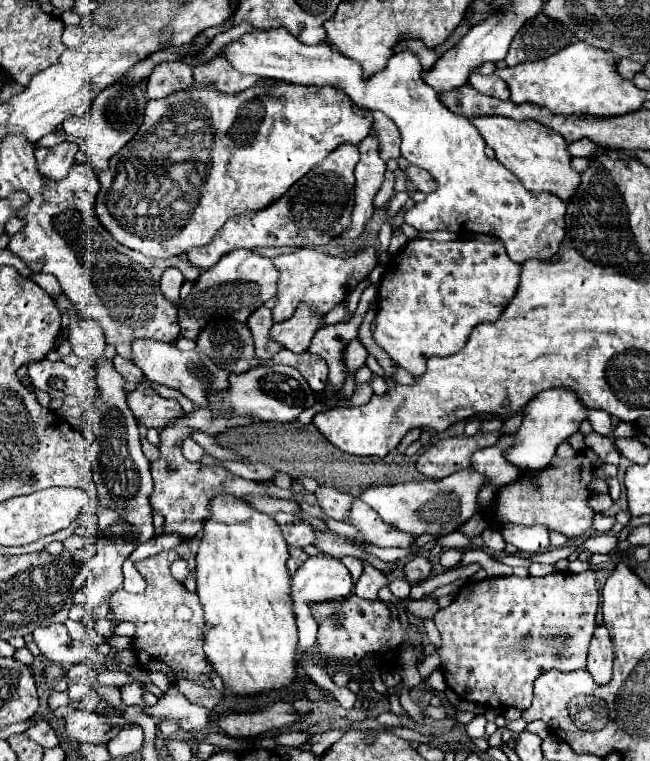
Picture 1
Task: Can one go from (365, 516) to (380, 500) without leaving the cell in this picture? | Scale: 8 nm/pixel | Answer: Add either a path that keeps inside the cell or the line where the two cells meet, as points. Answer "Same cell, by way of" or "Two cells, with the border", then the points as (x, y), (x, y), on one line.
Two cells, with the border (359, 498), (368, 506), (374, 508), (387, 525), (415, 539)

